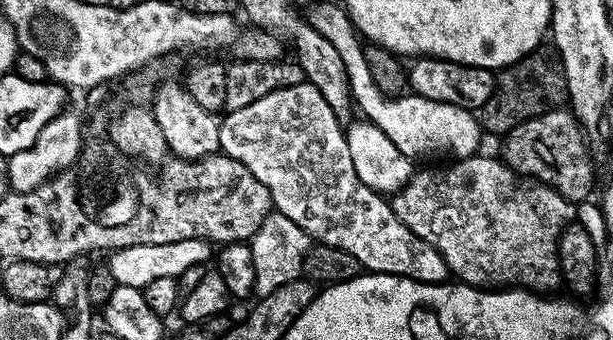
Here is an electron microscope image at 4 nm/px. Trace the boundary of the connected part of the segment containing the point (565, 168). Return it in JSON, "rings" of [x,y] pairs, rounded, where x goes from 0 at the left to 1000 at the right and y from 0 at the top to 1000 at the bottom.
{"rings":[[[928,318],[896,324],[855,365],[842,365],[817,409],[816,462],[832,497],[853,524],[869,524],[899,547],[914,576],[933,597],[954,594],[969,559],[969,476],[962,468],[962,441],[956,432],[956,394],[943,344]]]}

